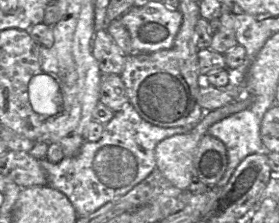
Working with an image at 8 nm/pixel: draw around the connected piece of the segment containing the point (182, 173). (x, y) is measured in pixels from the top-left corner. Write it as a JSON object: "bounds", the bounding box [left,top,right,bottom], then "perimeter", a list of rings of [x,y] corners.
{"bounds":[155,88,253,191],"perimeter":[[[244,88],[239,96],[224,107],[212,111],[206,111],[200,122],[189,132],[177,134],[160,141],[155,148],[156,168],[175,187],[182,191],[188,191],[188,186],[194,176],[194,156],[196,148],[208,128],[214,123],[244,109],[253,103],[253,96]]]}

